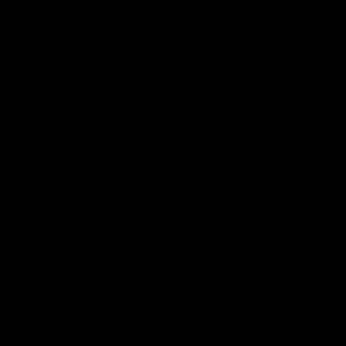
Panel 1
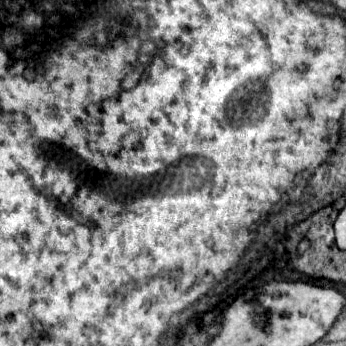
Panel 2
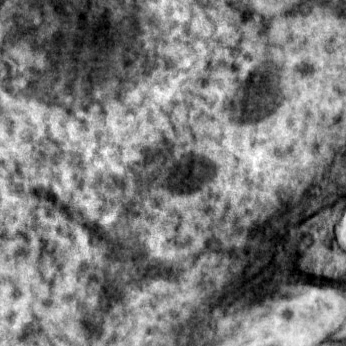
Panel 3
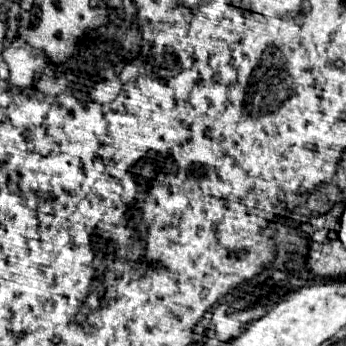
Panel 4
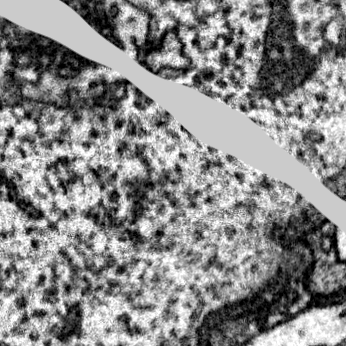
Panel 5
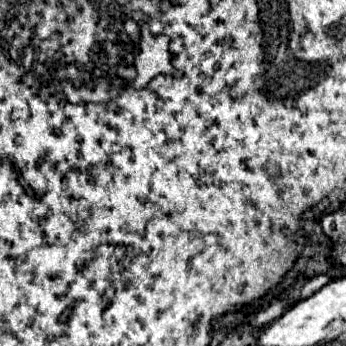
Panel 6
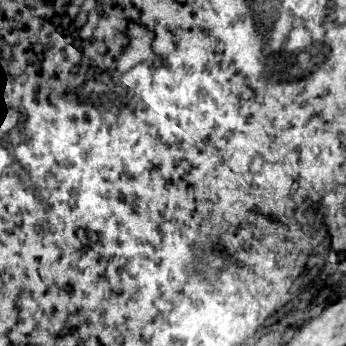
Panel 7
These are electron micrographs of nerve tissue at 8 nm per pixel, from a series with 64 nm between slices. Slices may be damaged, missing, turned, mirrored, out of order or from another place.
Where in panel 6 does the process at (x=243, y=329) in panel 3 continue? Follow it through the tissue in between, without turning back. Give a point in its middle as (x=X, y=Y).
(x=335, y=308)

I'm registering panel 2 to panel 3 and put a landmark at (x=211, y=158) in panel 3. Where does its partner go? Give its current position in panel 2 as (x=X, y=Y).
(x=211, y=158)

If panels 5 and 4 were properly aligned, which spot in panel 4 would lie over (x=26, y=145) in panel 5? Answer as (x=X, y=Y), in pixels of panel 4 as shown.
(x=35, y=128)

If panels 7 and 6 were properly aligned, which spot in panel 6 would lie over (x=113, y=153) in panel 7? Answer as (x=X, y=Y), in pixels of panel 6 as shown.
(x=98, y=143)

